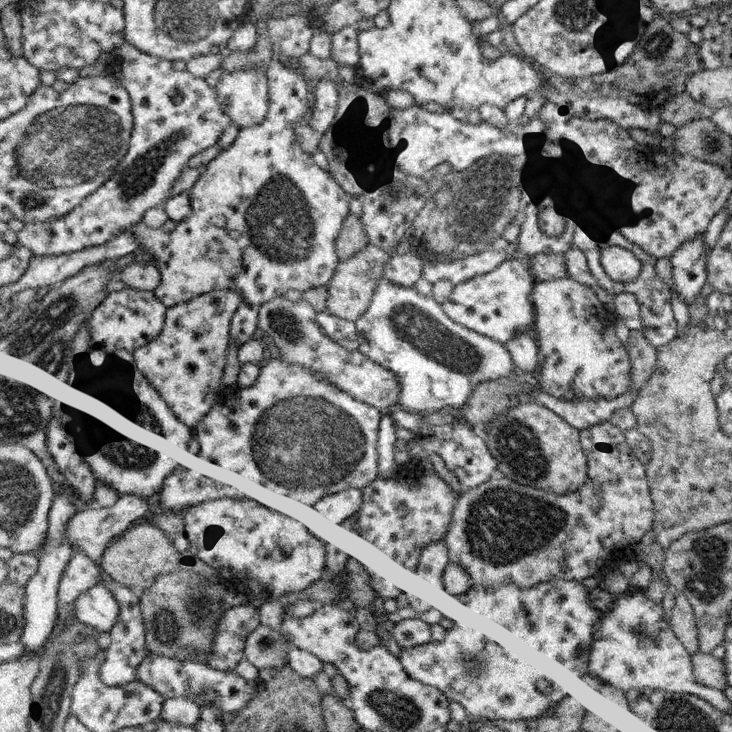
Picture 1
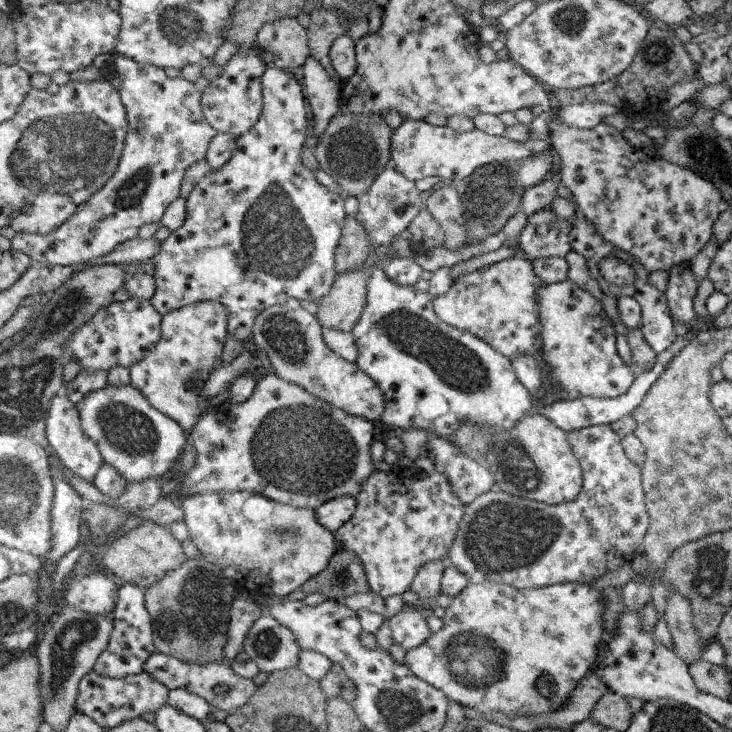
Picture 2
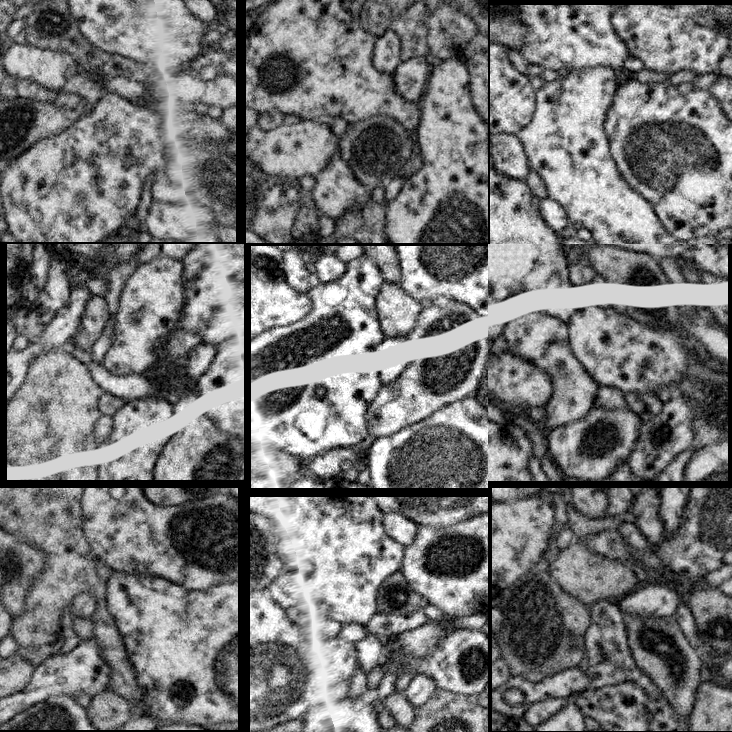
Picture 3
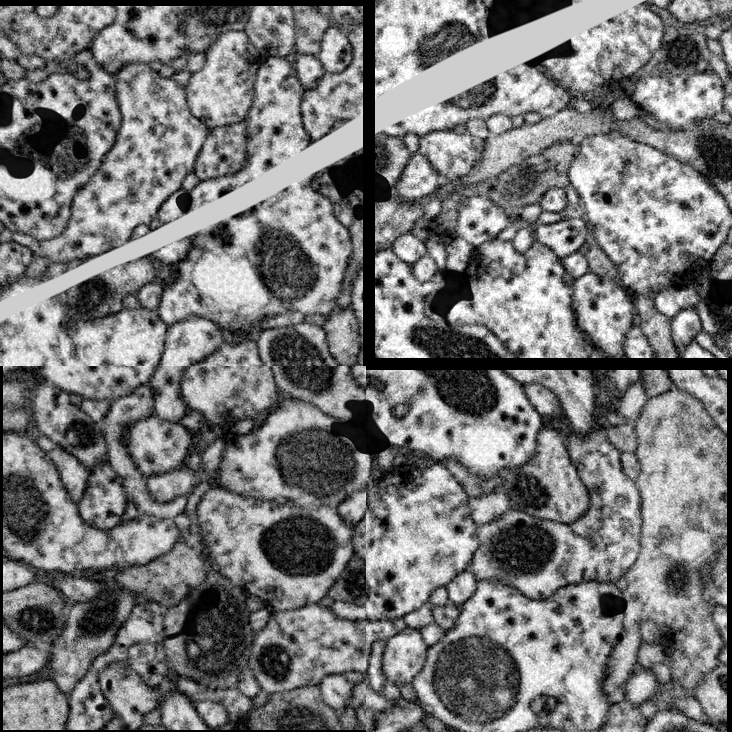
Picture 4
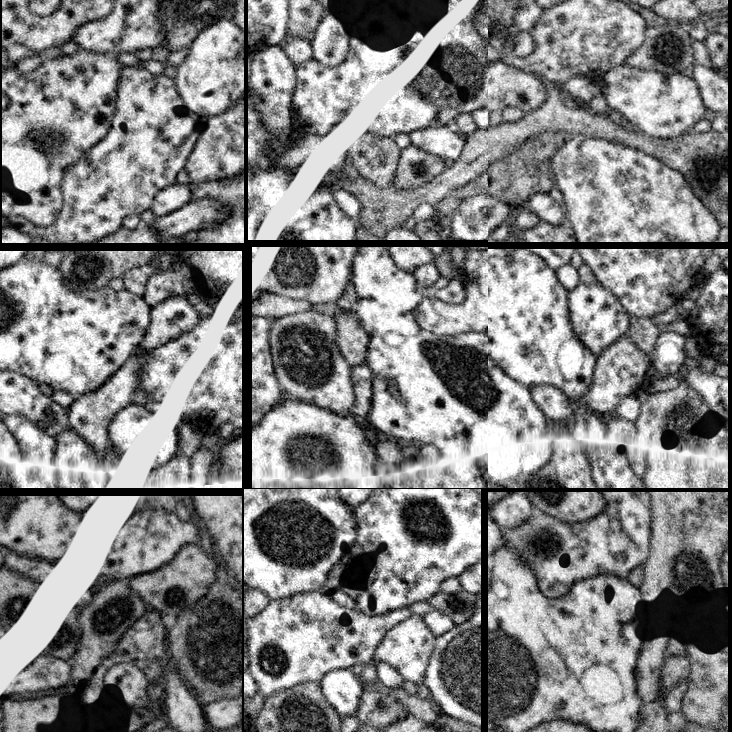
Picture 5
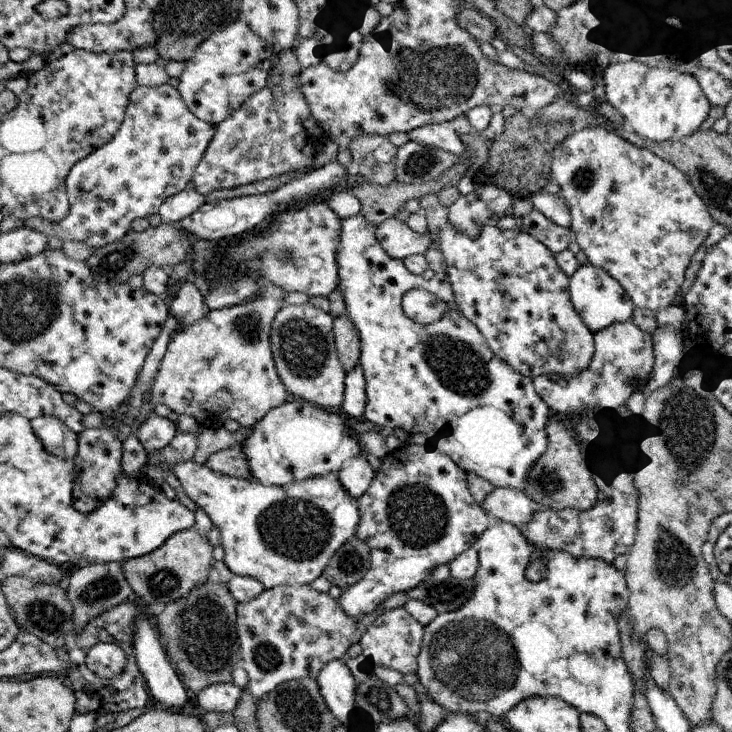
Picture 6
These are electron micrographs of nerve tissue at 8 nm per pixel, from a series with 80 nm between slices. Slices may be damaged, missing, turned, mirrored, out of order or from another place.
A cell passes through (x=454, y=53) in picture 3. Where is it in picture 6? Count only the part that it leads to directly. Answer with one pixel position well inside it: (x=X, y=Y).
(x=271, y=13)

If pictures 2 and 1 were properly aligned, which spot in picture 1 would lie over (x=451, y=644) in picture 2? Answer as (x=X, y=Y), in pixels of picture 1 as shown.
(x=448, y=649)

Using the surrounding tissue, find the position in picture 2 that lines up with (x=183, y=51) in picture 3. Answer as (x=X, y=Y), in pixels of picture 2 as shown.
(x=536, y=59)

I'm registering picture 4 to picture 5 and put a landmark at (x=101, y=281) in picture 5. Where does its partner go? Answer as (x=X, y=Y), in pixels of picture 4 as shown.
(x=119, y=295)

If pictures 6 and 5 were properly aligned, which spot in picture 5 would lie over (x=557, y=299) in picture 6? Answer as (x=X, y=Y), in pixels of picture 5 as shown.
(x=559, y=312)

